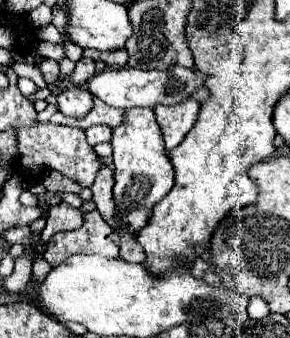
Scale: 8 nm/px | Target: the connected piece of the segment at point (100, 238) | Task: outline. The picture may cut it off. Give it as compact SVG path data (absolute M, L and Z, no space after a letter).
M89 211L83 215L83 225L75 231L65 231L53 235L43 257L56 267L69 255L85 253L85 255L103 255L103 257L119 257L119 245L115 243L115 231L103 221L99 211Z

